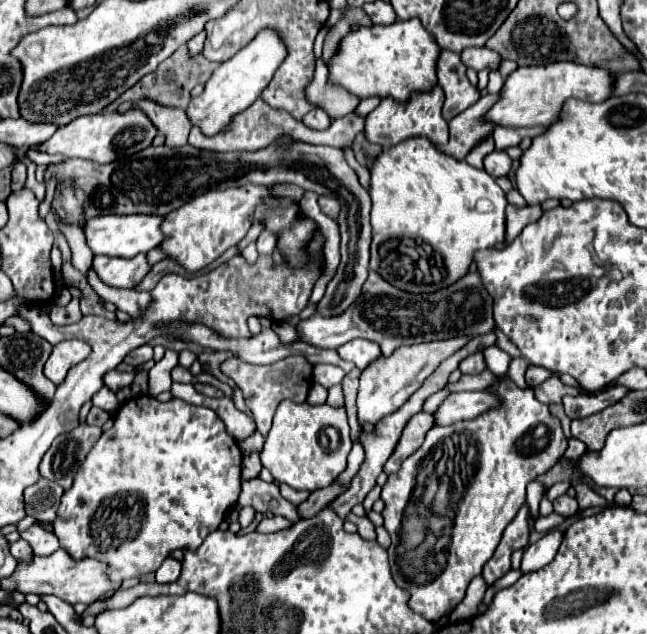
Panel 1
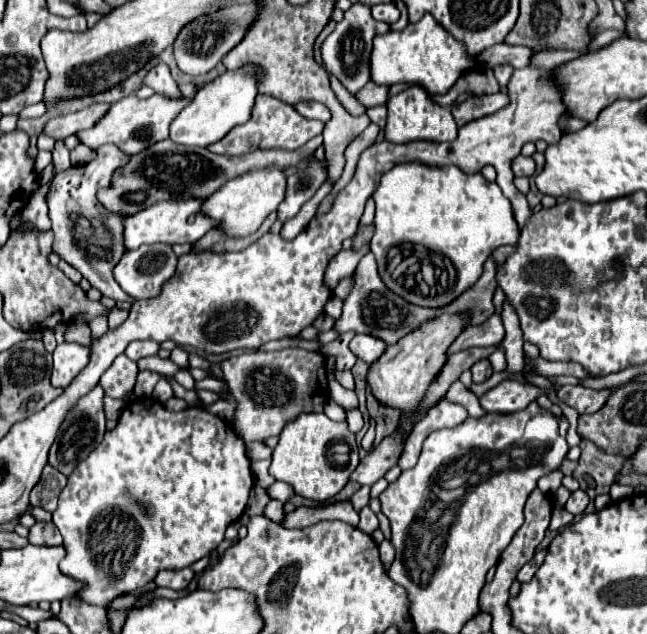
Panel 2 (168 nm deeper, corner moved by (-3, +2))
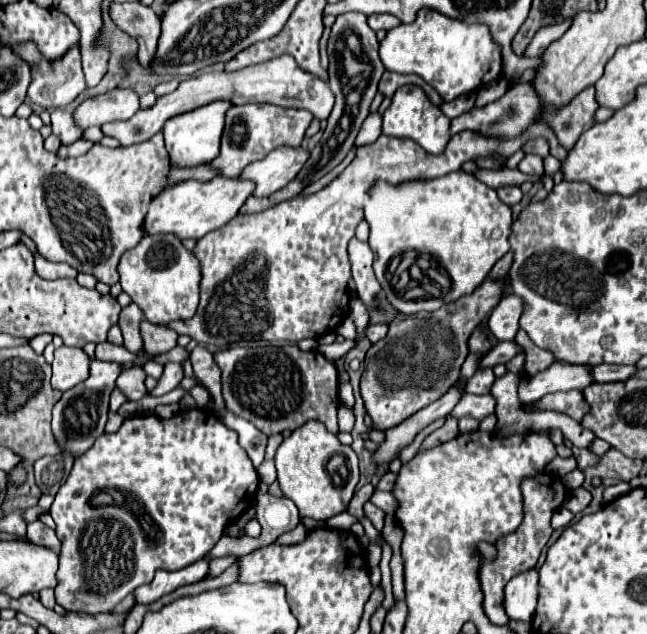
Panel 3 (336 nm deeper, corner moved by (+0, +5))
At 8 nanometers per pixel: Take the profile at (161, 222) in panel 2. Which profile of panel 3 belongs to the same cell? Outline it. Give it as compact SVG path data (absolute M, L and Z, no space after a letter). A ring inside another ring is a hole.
M215 177L211 181L197 181L197 179L185 179L169 189L165 189L159 197L151 201L147 219L145 219L145 233L175 233L181 239L201 239L207 233L223 227L227 221L231 221L243 203L251 197L255 189L255 183L249 179L227 179L227 177Z

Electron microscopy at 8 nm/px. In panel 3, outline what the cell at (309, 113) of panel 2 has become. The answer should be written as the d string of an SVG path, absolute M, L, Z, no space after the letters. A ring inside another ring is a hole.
M283 55L259 65L251 65L233 73L205 73L199 77L191 77L187 81L181 81L179 87L165 95L159 97L157 103L151 109L141 109L135 113L131 119L125 121L111 121L105 123L101 129L105 135L115 137L121 141L121 145L133 145L151 139L155 133L159 133L165 125L175 115L193 111L197 107L209 105L213 101L229 101L231 105L245 105L245 103L271 103L279 107L293 107L293 109L307 109L311 111L317 119L327 119L333 105L335 105L335 95L329 89L329 83L303 71L291 55Z

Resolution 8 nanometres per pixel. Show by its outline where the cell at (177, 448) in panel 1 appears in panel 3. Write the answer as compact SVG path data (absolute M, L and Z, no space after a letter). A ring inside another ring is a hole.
M189 409L189 411L179 411L173 419L161 419L157 415L141 415L141 417L129 417L121 425L117 433L103 433L97 437L91 449L87 449L83 455L79 455L73 463L73 469L65 481L65 485L59 489L55 495L55 501L51 505L51 517L57 523L57 537L61 541L61 555L59 555L59 571L57 571L57 587L55 587L55 597L57 603L75 613L111 613L115 605L125 599L129 593L133 593L139 585L145 585L153 579L157 569L165 571L177 571L183 569L199 559L203 559L215 543L221 539L225 527L233 523L243 509L249 507L249 499L255 497L255 491L259 487L259 475L247 457L245 449L239 445L239 435L225 427L223 421L217 417L215 411L209 409Z

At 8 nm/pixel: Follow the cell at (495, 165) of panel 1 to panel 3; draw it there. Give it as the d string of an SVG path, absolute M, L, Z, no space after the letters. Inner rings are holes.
M525 155L525 159L519 163L519 171L525 175L543 175L543 157Z

